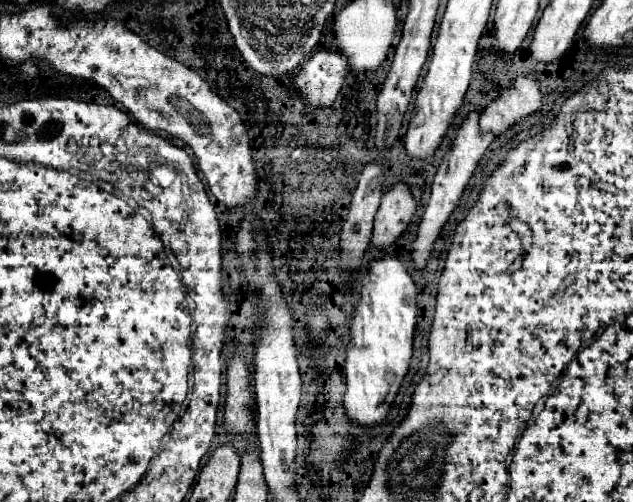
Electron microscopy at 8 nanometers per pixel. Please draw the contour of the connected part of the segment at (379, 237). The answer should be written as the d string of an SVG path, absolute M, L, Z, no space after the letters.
M398 182L388 192L384 192L378 212L374 216L372 242L376 244L376 248L382 250L394 244L394 240L408 228L414 212L416 200L406 182Z

